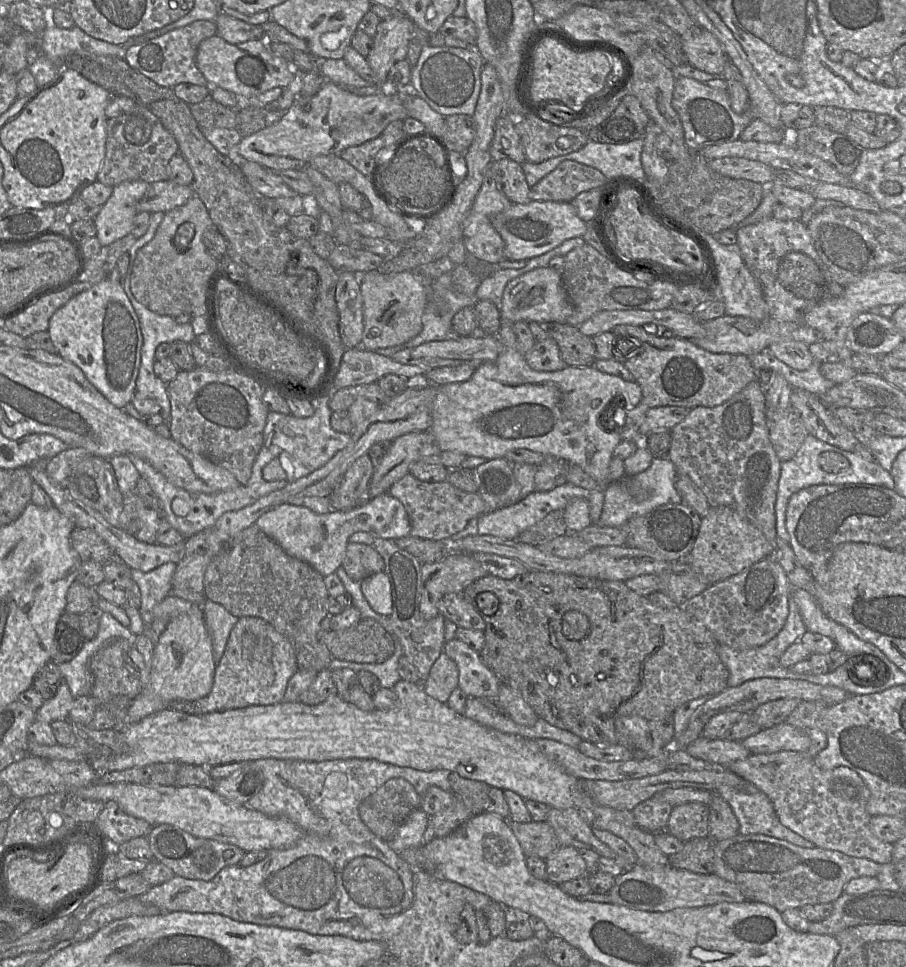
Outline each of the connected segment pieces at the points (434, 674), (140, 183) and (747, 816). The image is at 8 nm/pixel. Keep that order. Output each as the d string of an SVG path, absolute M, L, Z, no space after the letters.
M442 651L421 686L431 698L447 703L452 691L458 687L458 677L457 665Z
M143 180L124 181L113 187L111 196L93 219L101 246L131 233L138 213L137 203L149 187L150 183Z
M717 784L715 793L732 808L738 822L739 834L764 834L804 848L815 845L796 832L784 826L779 820L769 797L749 785L750 790Z

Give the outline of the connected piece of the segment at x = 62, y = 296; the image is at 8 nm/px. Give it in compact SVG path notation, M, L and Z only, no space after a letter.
M71 286L63 291L44 296L24 312L2 323L1 326L24 338L36 332L48 331L52 315L73 297L74 289Z

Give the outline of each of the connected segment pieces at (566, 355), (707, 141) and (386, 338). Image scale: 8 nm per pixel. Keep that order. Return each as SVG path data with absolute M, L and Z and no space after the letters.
M548 322L547 333L557 342L566 366L594 366L596 347L593 339L581 333L577 326Z
M687 77L676 78L672 106L681 119L685 143L691 151L738 140L754 119L750 109L742 114L736 114L732 110L727 90L714 89Z
M370 270L359 276L363 299L363 333L360 346L369 351L401 345L422 329L422 316L428 302L422 276L417 272L404 271L383 274Z

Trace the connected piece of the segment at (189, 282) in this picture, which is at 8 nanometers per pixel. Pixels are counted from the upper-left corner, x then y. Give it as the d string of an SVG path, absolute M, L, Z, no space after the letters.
M194 195L185 204L165 212L154 237L141 247L135 258L133 272L130 279L131 291L141 304L159 315L176 318L182 314L192 317L205 313L205 293L211 277L219 267L219 259L214 259L206 250L202 241L203 233L214 226L210 215L202 200Z

